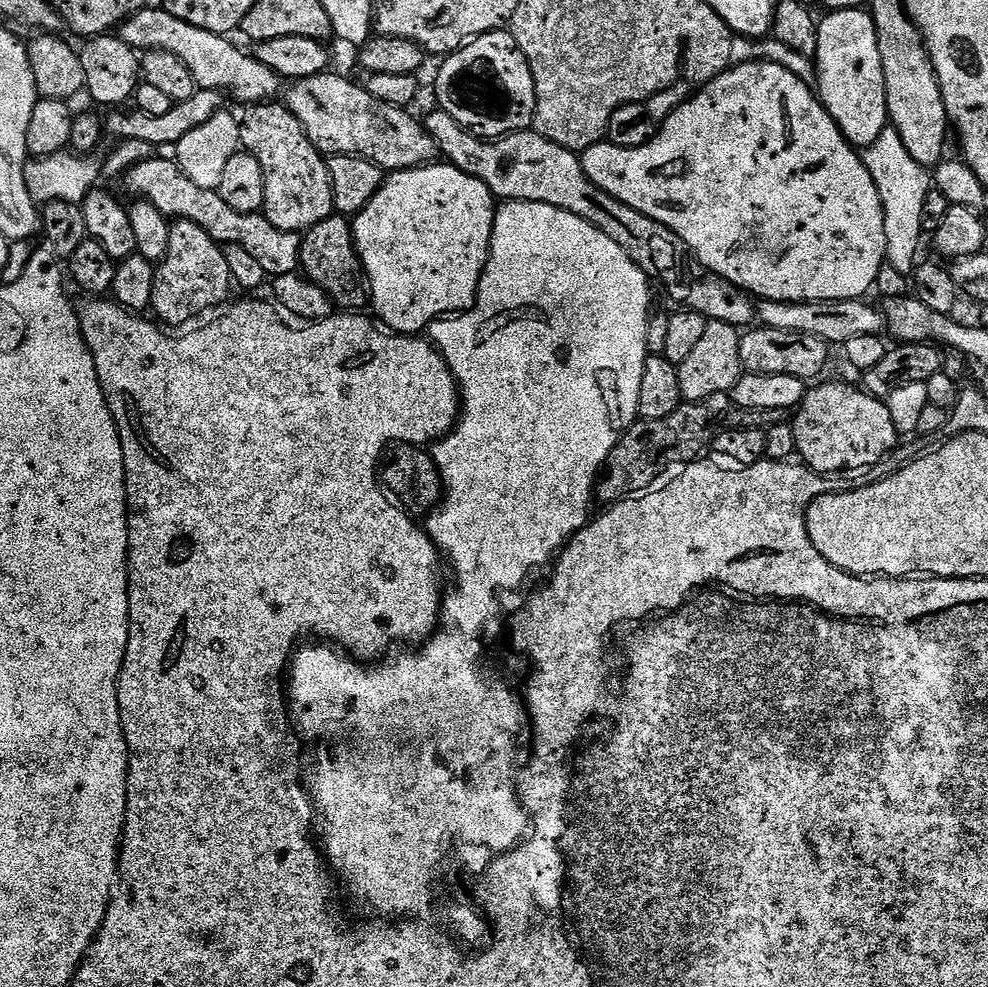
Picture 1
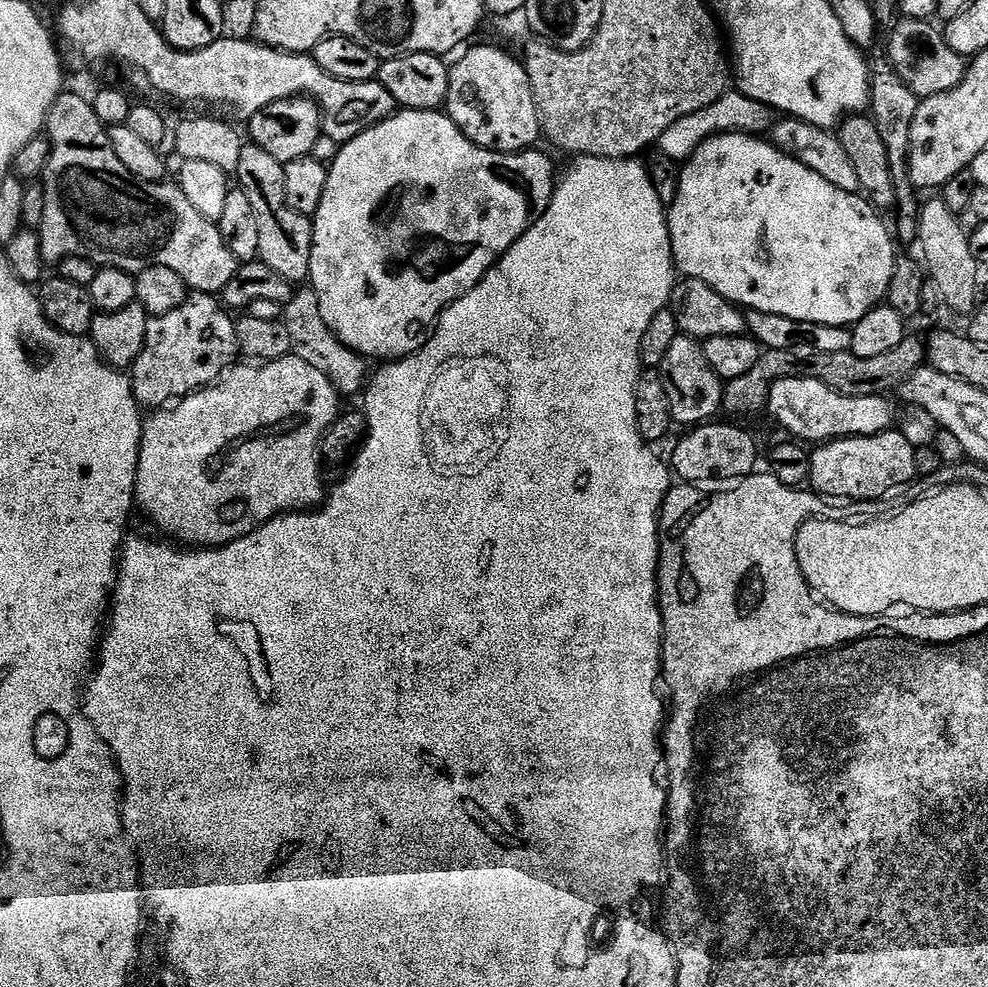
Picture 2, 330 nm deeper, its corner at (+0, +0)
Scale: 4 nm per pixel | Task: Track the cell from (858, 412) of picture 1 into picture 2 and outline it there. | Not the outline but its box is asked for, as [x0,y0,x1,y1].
[810,430,917,500]

